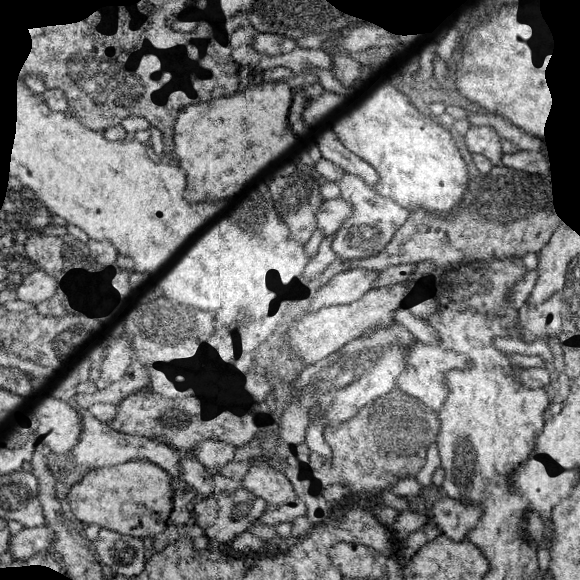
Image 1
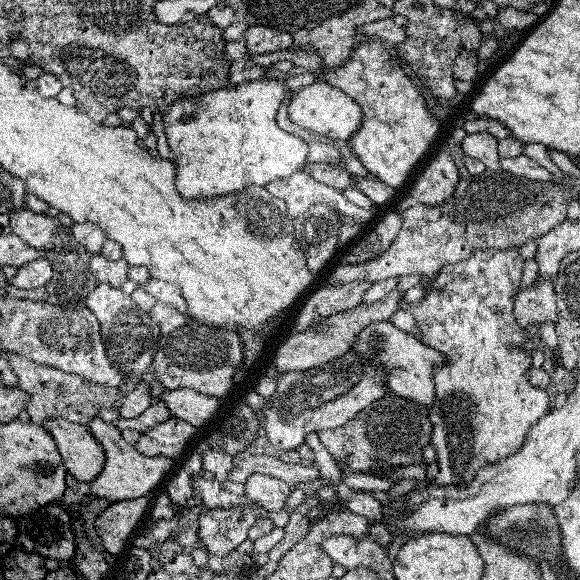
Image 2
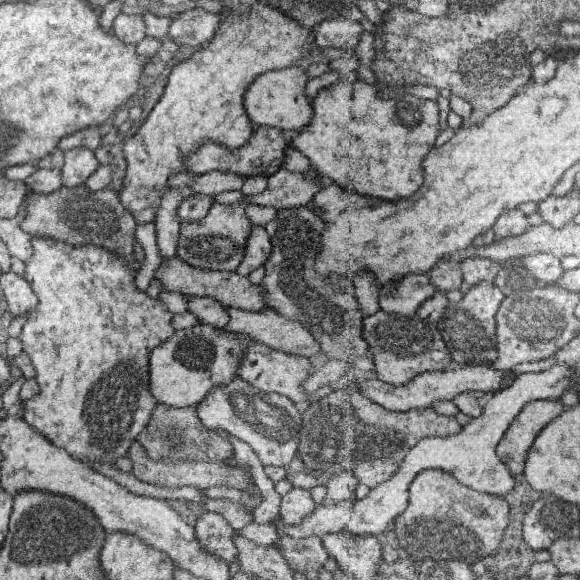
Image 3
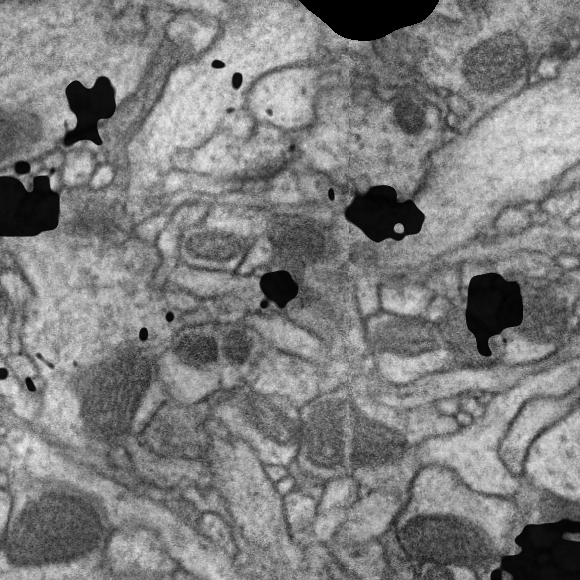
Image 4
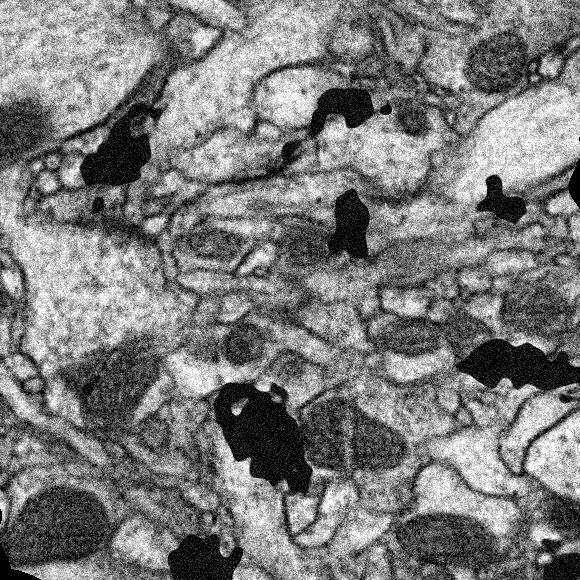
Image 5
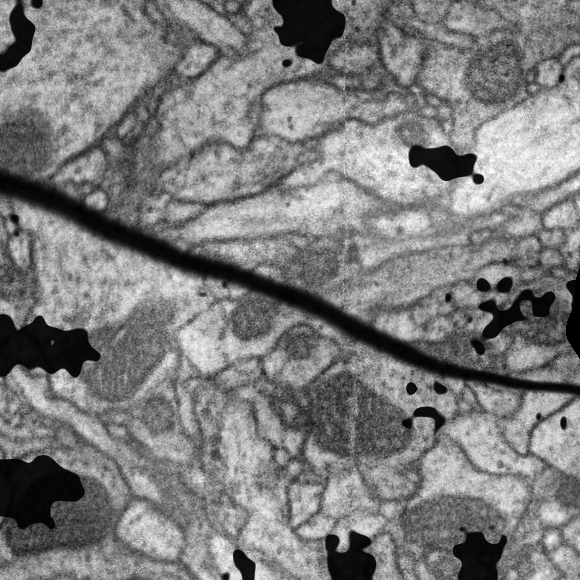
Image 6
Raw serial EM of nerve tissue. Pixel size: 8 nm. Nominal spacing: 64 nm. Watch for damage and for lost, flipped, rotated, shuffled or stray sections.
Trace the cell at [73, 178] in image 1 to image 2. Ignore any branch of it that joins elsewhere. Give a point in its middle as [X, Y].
[236, 259]

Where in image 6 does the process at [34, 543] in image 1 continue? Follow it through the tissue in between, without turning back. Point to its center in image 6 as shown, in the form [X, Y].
[565, 558]

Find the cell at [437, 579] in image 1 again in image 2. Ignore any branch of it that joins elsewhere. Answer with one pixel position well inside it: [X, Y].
[434, 563]

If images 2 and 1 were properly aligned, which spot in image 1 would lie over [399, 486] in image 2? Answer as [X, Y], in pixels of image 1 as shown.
[408, 490]

